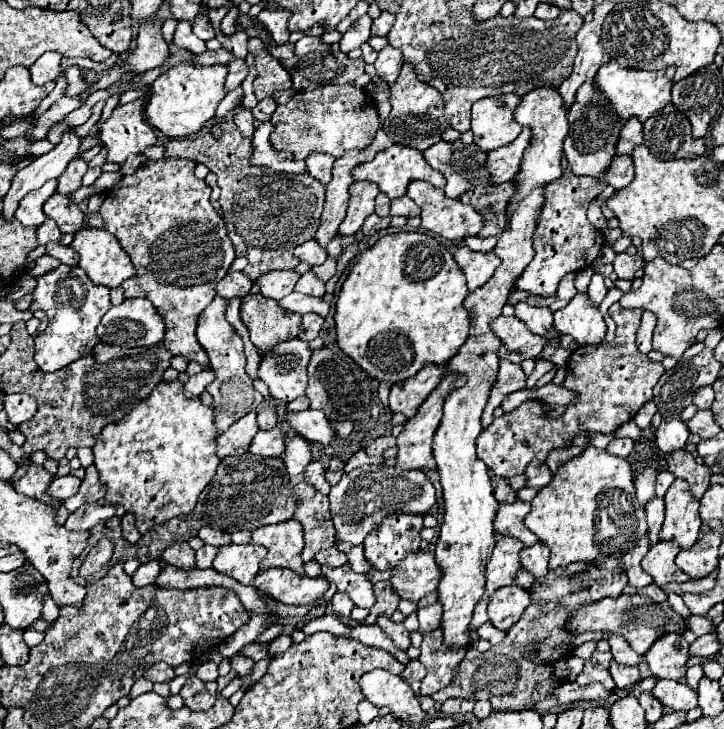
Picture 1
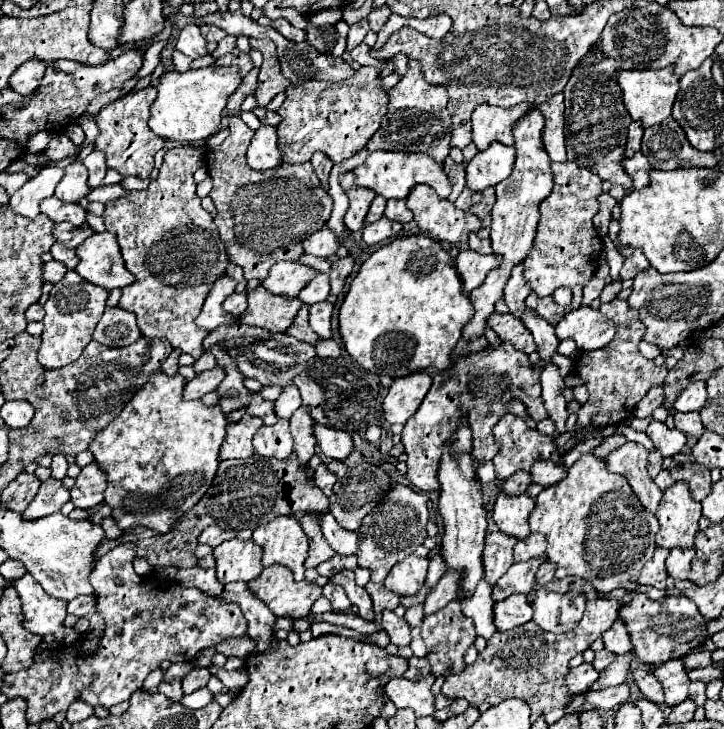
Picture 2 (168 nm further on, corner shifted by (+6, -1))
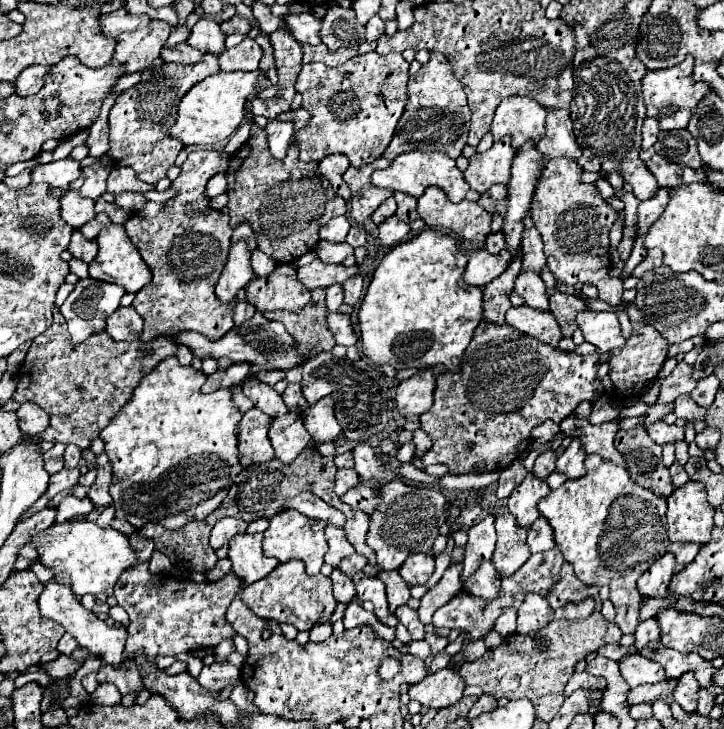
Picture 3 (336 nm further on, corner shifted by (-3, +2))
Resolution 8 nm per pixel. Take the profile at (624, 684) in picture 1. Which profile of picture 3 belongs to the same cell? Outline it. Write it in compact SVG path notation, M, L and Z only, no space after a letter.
M606 644L606 646L598 648L598 654L604 656L604 658L610 658L610 660L620 660L620 658L624 658L628 652L630 652L630 648L624 648L624 646L620 646L620 644Z

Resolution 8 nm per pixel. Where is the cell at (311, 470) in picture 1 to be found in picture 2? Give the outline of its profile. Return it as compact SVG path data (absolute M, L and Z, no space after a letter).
M321 463L321 465L317 467L317 471L315 471L315 485L329 497L335 481L337 481L337 477L327 469L325 463Z

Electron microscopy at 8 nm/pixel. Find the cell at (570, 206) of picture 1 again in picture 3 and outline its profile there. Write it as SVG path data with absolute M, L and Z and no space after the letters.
M552 158L544 170L536 196L530 206L530 216L544 240L548 270L556 282L566 286L594 284L598 298L618 306L622 304L622 280L610 276L610 240L608 232L618 218L618 212L600 196L596 184L582 182L584 168L572 158Z

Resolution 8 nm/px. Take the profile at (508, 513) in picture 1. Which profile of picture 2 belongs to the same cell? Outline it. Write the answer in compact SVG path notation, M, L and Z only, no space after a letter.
M501 491L493 507L493 521L497 523L499 531L511 533L517 539L523 539L531 533L527 517L533 511L533 505L535 505L535 499L529 497L527 493L507 495Z

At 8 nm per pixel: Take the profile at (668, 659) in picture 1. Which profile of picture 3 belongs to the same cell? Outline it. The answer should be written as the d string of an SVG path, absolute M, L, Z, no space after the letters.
M692 672L682 674L680 678L676 678L676 690L674 690L674 700L682 706L684 712L694 712L696 710L696 702L698 702L698 680L694 678Z

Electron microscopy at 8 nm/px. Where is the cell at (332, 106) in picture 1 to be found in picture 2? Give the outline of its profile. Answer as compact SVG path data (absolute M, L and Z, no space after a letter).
M361 67L343 81L309 79L301 85L291 83L285 89L287 99L277 111L281 115L277 135L283 163L305 163L317 151L325 153L333 163L341 163L359 153L379 129L381 119L387 113L389 97L379 73L381 69L377 67Z

